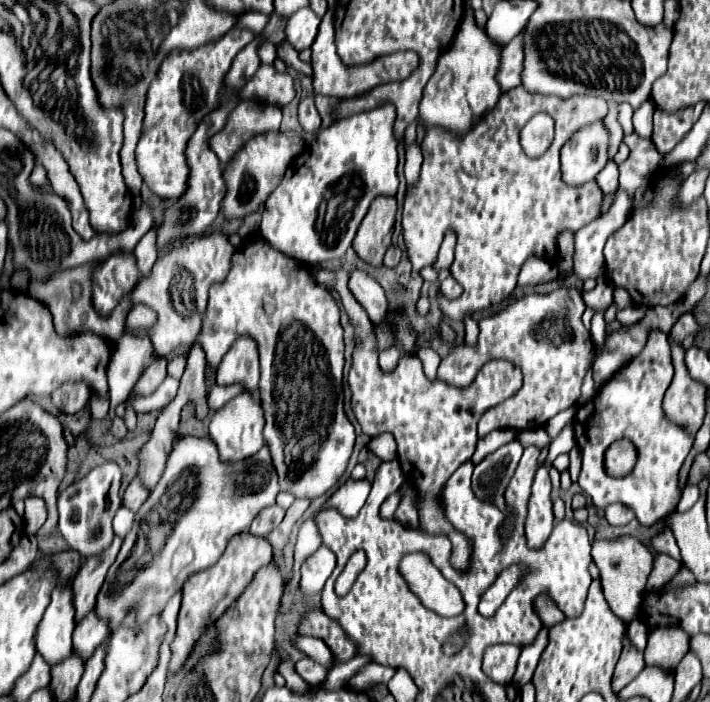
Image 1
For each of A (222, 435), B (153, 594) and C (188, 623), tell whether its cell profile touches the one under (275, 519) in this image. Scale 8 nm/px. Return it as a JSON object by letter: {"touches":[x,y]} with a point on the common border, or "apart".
{"A":"apart","B":{"touches":[258,514]},"C":{"touches":[256,535]}}

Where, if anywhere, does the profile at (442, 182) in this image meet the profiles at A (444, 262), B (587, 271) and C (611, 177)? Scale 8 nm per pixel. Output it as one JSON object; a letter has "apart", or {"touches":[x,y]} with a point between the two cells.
{"A":{"touches":[441,245]},"B":{"touches":[589,223]},"C":{"touches":[599,187]}}

